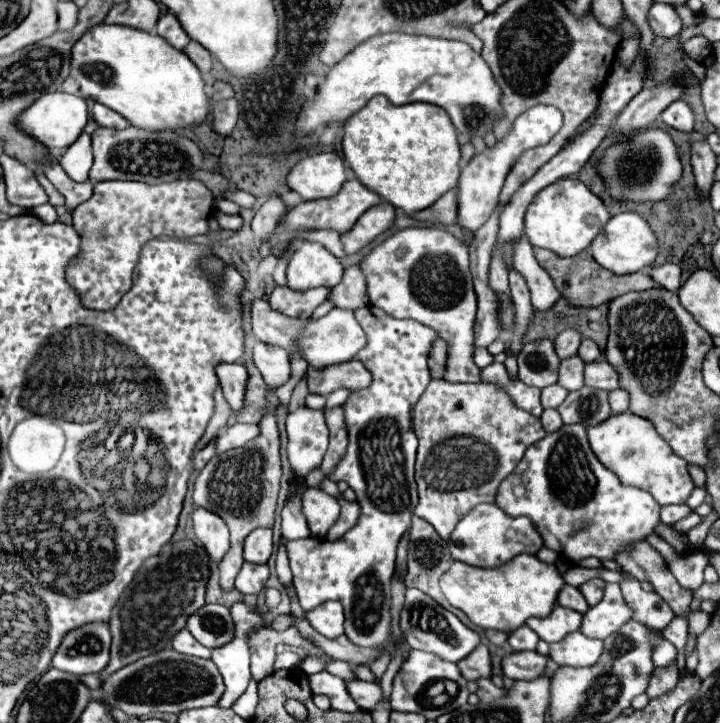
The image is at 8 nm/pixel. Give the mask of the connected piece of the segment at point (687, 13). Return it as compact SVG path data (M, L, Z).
M678 6L678 8L676 8L676 12L680 14L680 18L682 18L684 26L692 26L692 24L696 24L696 22L700 20L700 14L694 14L688 6Z

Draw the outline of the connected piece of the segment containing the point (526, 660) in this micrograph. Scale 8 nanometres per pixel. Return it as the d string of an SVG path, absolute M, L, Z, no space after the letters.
M512 652L502 660L502 672L512 680L536 680L544 668L546 656L538 652Z

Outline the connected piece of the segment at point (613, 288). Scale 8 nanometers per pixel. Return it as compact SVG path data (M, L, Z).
M534 246L534 256L536 256L538 264L550 274L550 278L554 280L554 286L562 294L562 298L566 298L572 306L592 308L592 306L600 306L602 302L610 302L616 296L622 296L624 292L630 292L630 290L654 288L654 280L646 272L636 272L636 274L626 274L626 276L612 274L610 270L602 268L588 250L584 250L582 254L576 254L574 258L560 258L554 252Z

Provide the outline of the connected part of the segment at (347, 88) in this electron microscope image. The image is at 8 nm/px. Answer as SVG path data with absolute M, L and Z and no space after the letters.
M388 32L368 38L364 44L358 44L352 52L348 52L338 64L334 64L328 72L324 82L316 88L316 92L302 102L296 122L296 136L306 136L320 126L328 124L344 124L352 114L356 114L372 96L382 94L392 104L410 104L410 102L430 102L444 108L454 124L454 128L464 136L486 136L492 130L494 122L502 116L500 108L500 88L494 82L494 76L484 64L482 56L476 54L468 44L444 38L430 38L430 36L412 36L400 32Z

